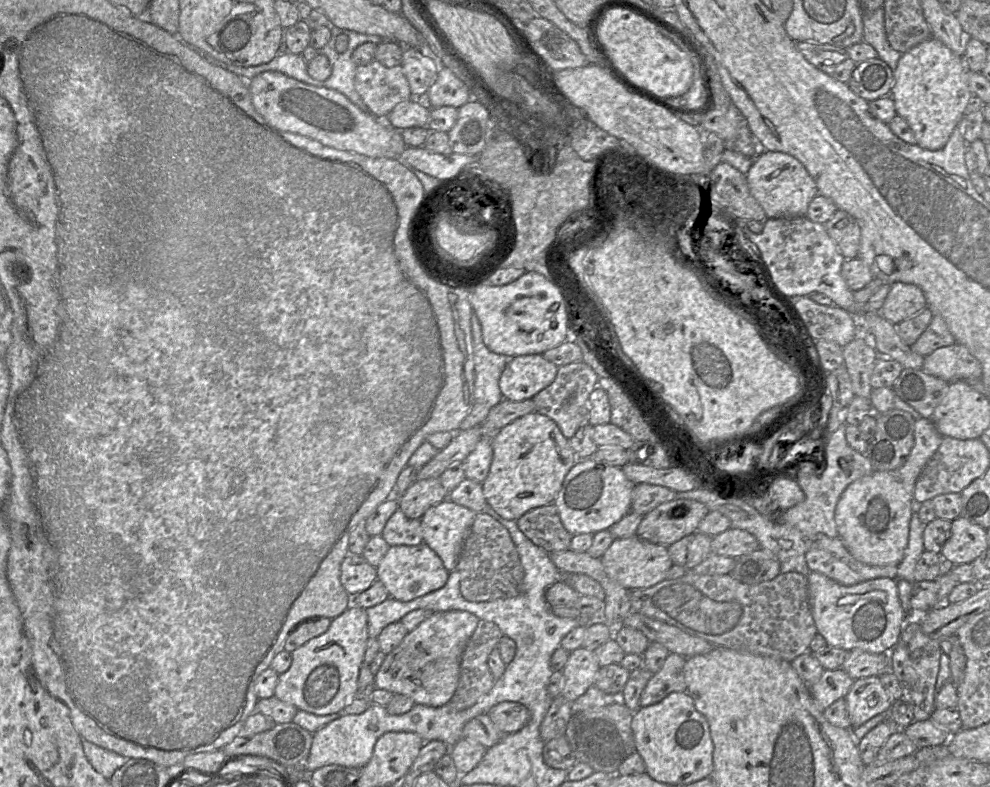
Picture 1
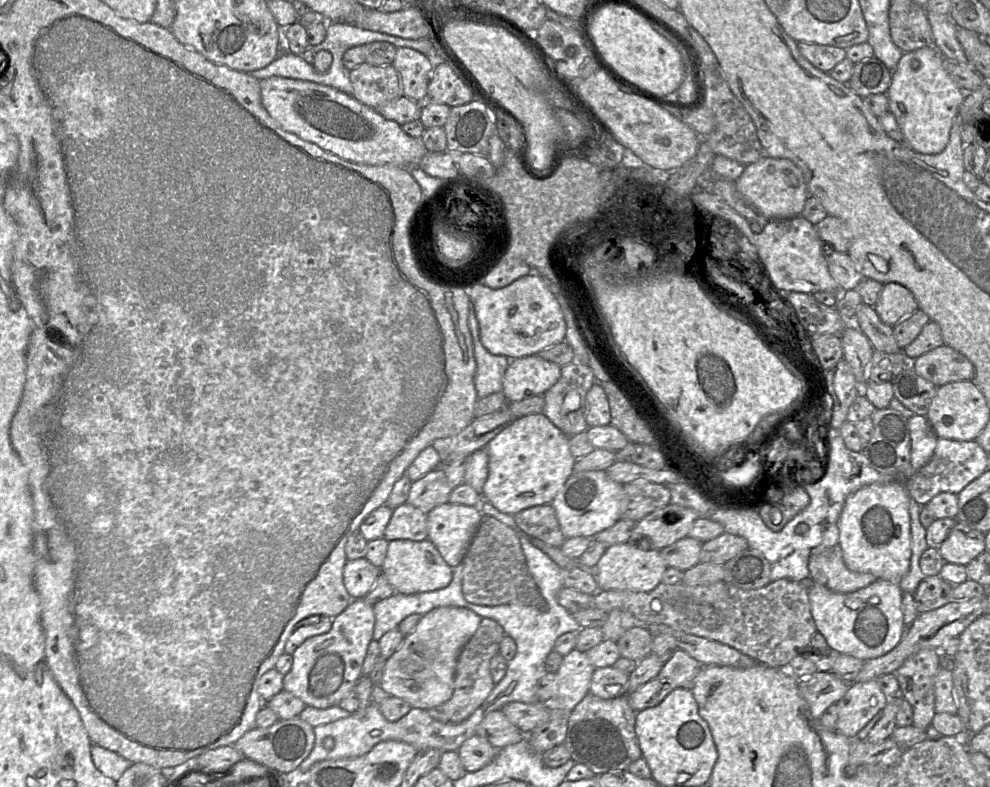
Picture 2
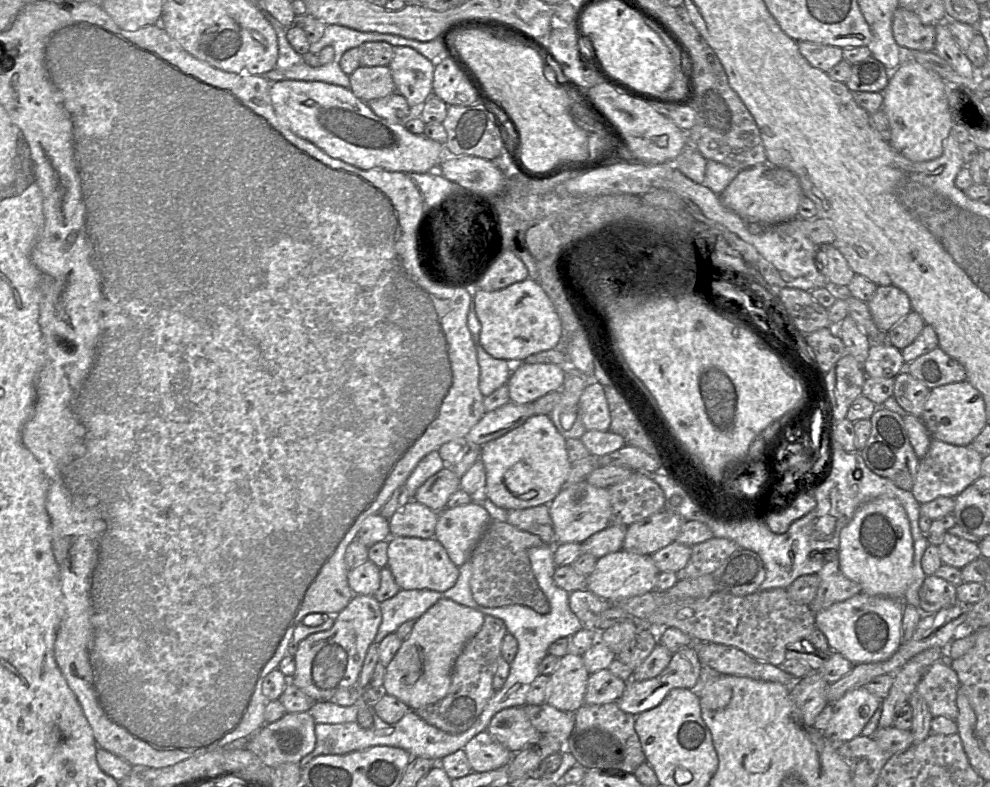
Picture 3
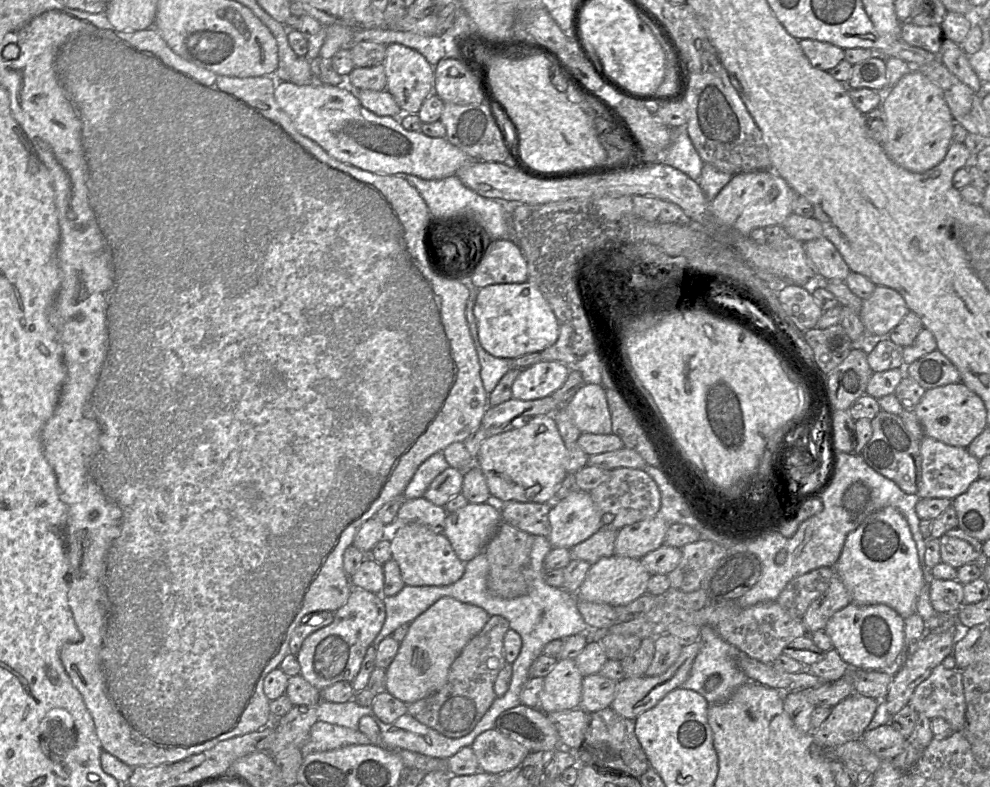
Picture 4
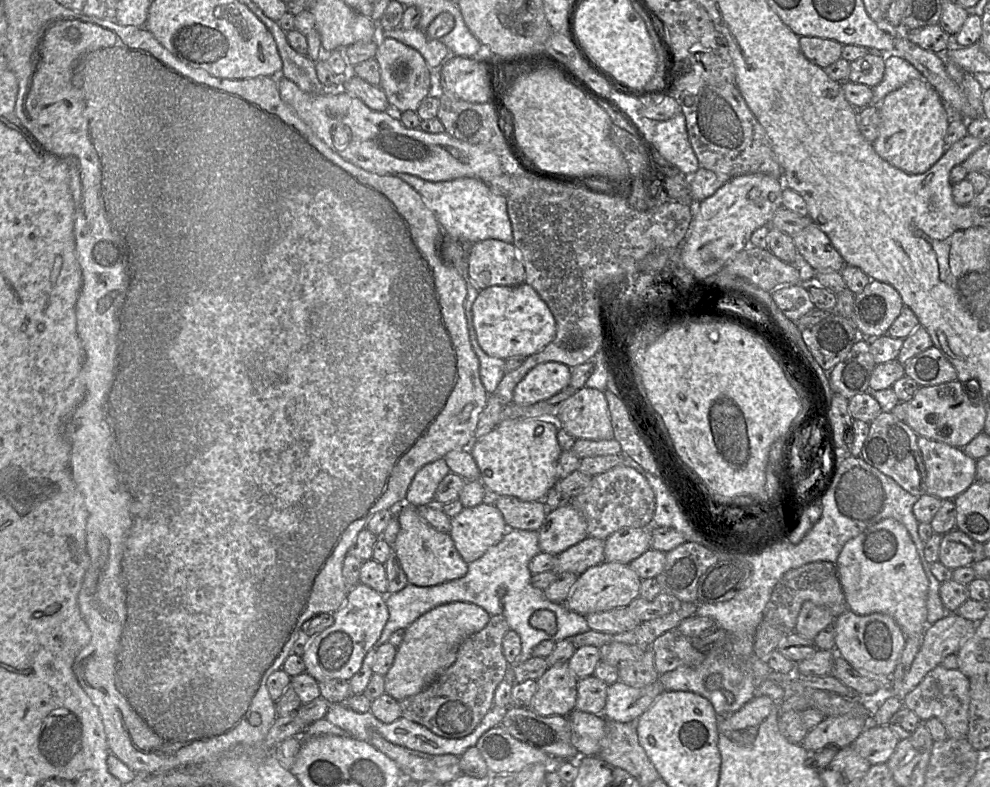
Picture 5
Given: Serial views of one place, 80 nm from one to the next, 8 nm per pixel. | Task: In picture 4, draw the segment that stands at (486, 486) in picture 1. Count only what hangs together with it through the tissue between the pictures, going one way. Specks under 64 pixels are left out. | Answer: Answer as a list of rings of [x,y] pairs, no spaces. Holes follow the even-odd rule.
[[[547,414],[532,417],[522,426],[487,437],[474,463],[483,471],[490,494],[501,503],[553,503],[557,490],[568,474],[566,457],[566,444],[554,416]]]

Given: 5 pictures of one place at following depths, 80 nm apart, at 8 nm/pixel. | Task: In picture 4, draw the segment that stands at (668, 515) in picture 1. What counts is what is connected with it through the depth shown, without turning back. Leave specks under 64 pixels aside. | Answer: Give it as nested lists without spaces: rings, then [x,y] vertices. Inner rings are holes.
[[[653,516],[621,528],[614,544],[614,554],[641,559],[664,544],[669,525],[664,519]]]

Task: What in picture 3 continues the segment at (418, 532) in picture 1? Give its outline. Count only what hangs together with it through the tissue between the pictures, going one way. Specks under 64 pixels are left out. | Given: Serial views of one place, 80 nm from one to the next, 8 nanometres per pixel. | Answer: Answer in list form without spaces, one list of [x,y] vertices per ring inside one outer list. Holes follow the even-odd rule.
[[[410,499],[389,519],[390,534],[392,537],[429,539],[435,537],[437,519],[437,512]]]

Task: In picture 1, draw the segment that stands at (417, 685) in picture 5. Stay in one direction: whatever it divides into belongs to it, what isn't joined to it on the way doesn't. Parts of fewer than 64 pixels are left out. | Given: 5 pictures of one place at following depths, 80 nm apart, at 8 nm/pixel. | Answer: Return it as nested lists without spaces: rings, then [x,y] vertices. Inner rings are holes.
[[[467,611],[432,613],[386,655],[374,677],[376,688],[406,695],[416,704],[446,705],[457,689],[462,654],[479,621],[477,616]]]

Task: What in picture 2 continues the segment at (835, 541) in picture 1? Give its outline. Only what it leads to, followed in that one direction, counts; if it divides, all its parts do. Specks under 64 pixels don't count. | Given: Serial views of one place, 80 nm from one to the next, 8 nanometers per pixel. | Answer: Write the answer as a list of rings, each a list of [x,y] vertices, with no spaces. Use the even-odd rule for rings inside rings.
[[[840,545],[813,548],[808,560],[809,577],[834,593],[851,593],[867,587],[877,578],[870,573],[854,572],[844,563]]]

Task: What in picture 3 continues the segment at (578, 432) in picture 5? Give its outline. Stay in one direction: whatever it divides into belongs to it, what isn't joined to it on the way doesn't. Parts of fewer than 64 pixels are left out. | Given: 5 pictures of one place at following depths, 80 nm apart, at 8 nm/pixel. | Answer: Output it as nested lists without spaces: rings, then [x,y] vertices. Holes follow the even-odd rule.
[[[591,380],[580,396],[581,418],[586,430],[609,431],[611,418],[604,386]]]

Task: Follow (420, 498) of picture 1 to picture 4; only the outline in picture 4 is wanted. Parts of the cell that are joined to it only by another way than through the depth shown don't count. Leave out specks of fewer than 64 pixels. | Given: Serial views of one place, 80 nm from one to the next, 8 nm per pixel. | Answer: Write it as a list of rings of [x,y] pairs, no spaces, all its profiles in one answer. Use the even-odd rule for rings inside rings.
[[[449,466],[431,482],[423,498],[437,506],[444,506],[452,497],[461,493],[463,472]]]

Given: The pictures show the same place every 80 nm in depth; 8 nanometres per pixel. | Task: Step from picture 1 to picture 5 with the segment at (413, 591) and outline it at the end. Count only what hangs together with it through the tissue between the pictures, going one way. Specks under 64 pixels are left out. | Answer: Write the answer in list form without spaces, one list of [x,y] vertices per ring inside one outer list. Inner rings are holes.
[[[404,504],[402,511],[395,517],[400,524],[400,530],[393,544],[393,550],[410,584],[434,586],[462,578],[467,574],[468,564],[459,554],[450,534],[433,528],[417,507]]]

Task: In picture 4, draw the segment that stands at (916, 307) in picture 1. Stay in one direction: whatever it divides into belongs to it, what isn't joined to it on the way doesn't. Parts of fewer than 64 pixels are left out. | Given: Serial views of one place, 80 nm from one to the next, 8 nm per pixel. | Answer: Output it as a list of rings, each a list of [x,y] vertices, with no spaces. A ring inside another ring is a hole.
[[[876,286],[870,297],[863,300],[859,317],[867,333],[887,337],[908,312],[904,298],[897,291]]]

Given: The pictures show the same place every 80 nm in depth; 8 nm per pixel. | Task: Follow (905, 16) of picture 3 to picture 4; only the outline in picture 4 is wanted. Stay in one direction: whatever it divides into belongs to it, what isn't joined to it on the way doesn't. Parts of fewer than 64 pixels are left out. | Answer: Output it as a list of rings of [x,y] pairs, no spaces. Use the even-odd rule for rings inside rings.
[[[911,21],[901,23],[900,37],[911,46],[939,54],[946,39],[941,25],[918,26]]]

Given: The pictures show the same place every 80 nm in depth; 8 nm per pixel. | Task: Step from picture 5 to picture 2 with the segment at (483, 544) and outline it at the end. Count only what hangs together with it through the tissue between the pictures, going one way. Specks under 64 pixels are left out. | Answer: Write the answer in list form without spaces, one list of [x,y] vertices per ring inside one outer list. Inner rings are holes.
[[[444,503],[427,513],[427,539],[435,545],[445,562],[455,568],[462,562],[482,518],[483,513],[479,506]]]

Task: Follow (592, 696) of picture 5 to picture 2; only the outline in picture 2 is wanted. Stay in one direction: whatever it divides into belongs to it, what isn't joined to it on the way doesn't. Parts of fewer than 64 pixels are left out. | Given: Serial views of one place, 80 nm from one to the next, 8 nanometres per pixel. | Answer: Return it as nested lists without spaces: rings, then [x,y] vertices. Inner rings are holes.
[[[613,666],[595,669],[589,692],[602,699],[628,694],[629,675]]]

